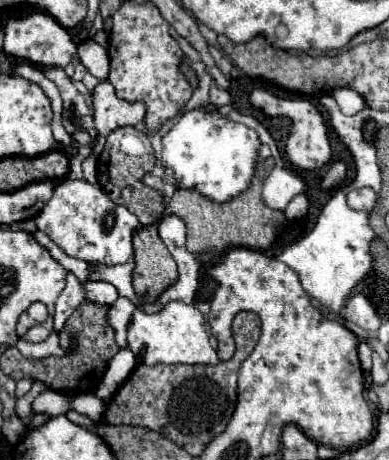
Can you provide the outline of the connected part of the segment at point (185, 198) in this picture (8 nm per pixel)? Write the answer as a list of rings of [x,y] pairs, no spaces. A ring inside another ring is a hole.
[[[273,158],[261,160],[251,186],[241,192],[239,196],[235,196],[231,202],[225,204],[215,204],[203,196],[199,196],[197,192],[185,190],[185,188],[177,188],[169,206],[165,208],[165,214],[173,214],[179,216],[185,226],[187,226],[187,246],[191,252],[195,254],[205,254],[211,250],[227,250],[227,248],[253,248],[253,250],[267,250],[275,238],[275,232],[279,228],[279,224],[285,222],[285,214],[281,210],[273,210],[267,204],[263,204],[261,200],[261,188],[263,188],[263,180],[269,176],[269,172],[273,170],[275,162]]]

